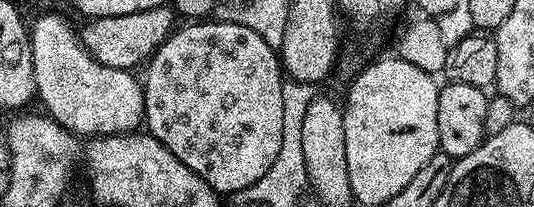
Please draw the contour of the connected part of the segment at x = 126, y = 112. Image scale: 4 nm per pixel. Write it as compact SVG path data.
M42 16L28 28L34 90L45 111L75 137L97 138L136 132L144 124L144 94L139 77L124 68L104 66L82 45L82 37L62 16Z

